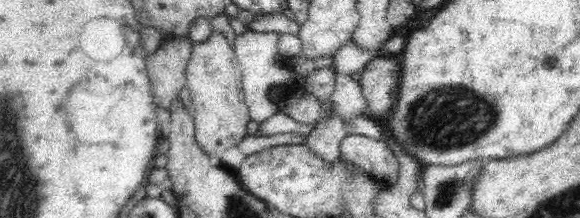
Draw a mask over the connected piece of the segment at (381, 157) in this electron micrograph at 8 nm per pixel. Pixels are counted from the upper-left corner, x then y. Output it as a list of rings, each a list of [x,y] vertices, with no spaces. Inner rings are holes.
[[[349,134],[342,139],[339,151],[348,163],[360,167],[372,179],[383,183],[384,187],[397,183],[399,161],[387,148],[386,140]]]

